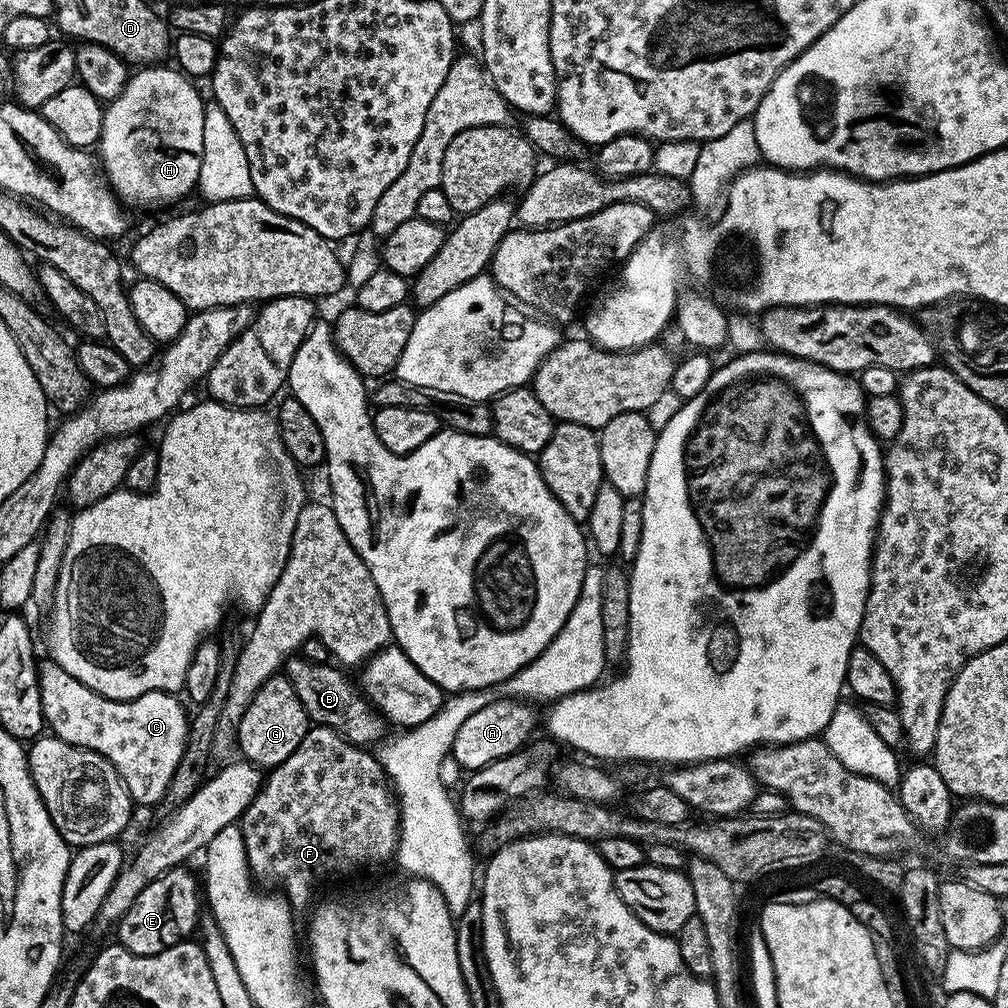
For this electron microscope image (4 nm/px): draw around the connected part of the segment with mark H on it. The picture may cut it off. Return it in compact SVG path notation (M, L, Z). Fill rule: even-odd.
M144 66L139 70L133 71L129 75L126 86L122 90L122 94L114 101L111 101L104 108L104 121L102 122L102 134L98 141L98 149L100 148L100 160L102 170L108 177L113 191L120 197L125 205L142 208L150 208L154 204L170 204L174 200L180 200L188 191L195 189L200 182L200 171L202 170L202 150L204 143L202 142L202 130L204 129L204 106L206 103L205 97L200 97L200 92L195 88L193 81L185 76L183 72L177 70L175 67L169 66Z

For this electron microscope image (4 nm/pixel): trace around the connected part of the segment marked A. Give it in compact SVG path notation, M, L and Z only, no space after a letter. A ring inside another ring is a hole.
M519 698L503 699L489 699L482 710L470 714L470 718L458 726L458 734L454 734L454 742L450 746L450 755L457 759L458 766L462 769L476 772L498 758L519 752L529 743L528 735L536 728L536 712L532 709L535 707Z

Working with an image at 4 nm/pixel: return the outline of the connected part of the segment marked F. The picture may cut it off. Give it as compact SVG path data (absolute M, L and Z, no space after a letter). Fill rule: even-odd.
M309 727L306 738L298 742L298 750L267 773L254 802L238 821L253 881L265 884L268 890L279 889L293 909L307 909L313 903L312 891L319 880L367 864L384 864L395 857L400 841L400 806L379 759L368 752L367 747L342 739L334 730Z

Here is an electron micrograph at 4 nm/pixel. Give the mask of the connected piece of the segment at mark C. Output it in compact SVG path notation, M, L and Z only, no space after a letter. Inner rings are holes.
M55 662L38 668L42 710L51 735L106 757L137 805L160 803L186 750L189 713L175 695L147 692L133 700L111 700L78 682Z

